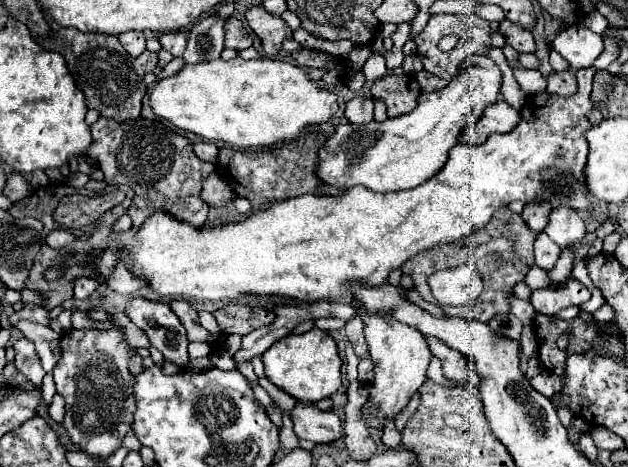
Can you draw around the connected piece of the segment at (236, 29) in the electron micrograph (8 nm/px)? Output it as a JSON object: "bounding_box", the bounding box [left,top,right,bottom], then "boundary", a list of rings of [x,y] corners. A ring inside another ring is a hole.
{"bounding_box":[225,17,253,51],"boundary":[[[229,17],[227,23],[225,23],[225,33],[227,33],[227,39],[225,39],[225,47],[231,47],[235,51],[241,51],[241,49],[247,49],[253,45],[253,39],[249,37],[249,33],[245,31],[243,23],[235,17]]]}

